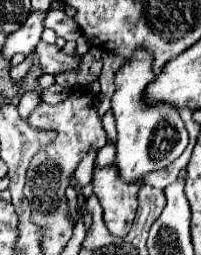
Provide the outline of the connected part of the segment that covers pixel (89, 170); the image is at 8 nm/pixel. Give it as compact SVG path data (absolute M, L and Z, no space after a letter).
M95 153L85 155L85 159L81 161L81 165L75 171L75 179L79 185L87 185L91 183L91 175L93 175L93 161L95 161Z

